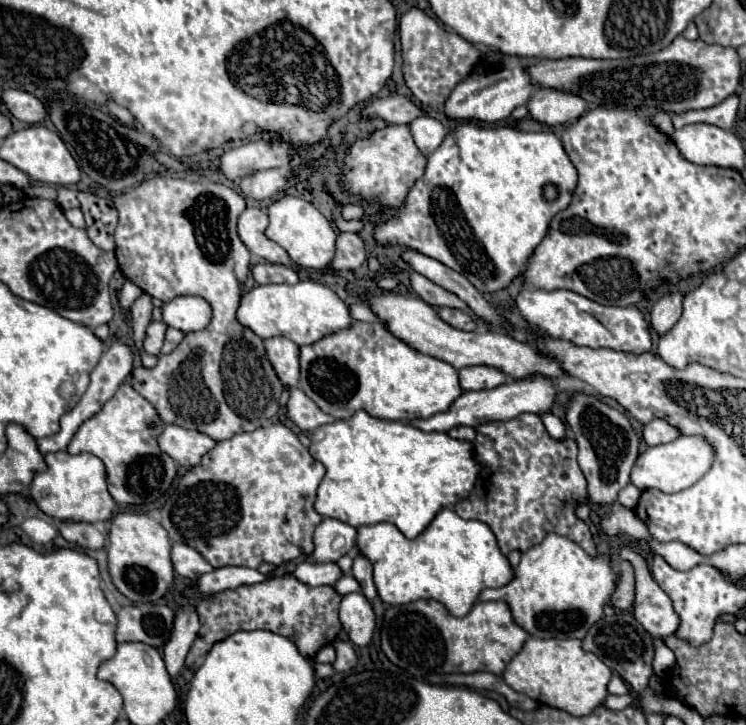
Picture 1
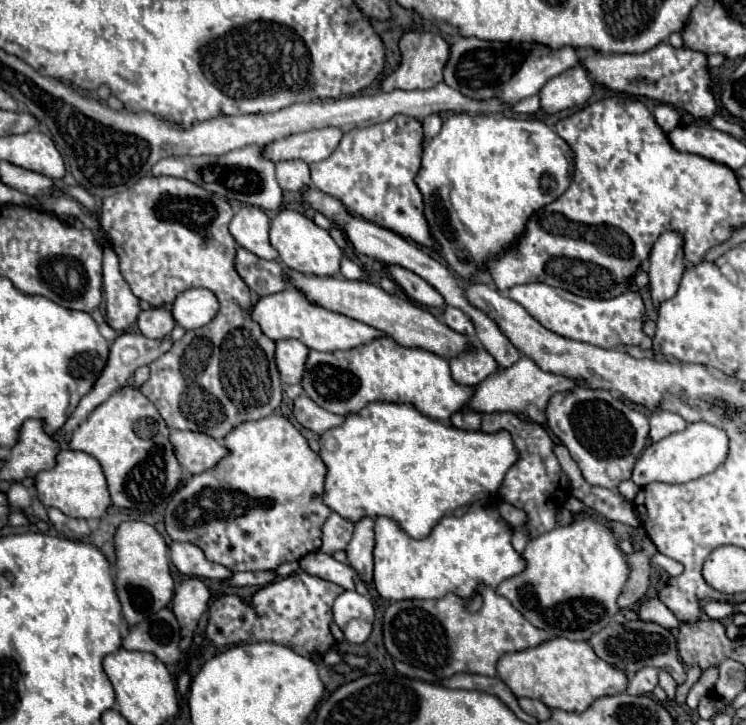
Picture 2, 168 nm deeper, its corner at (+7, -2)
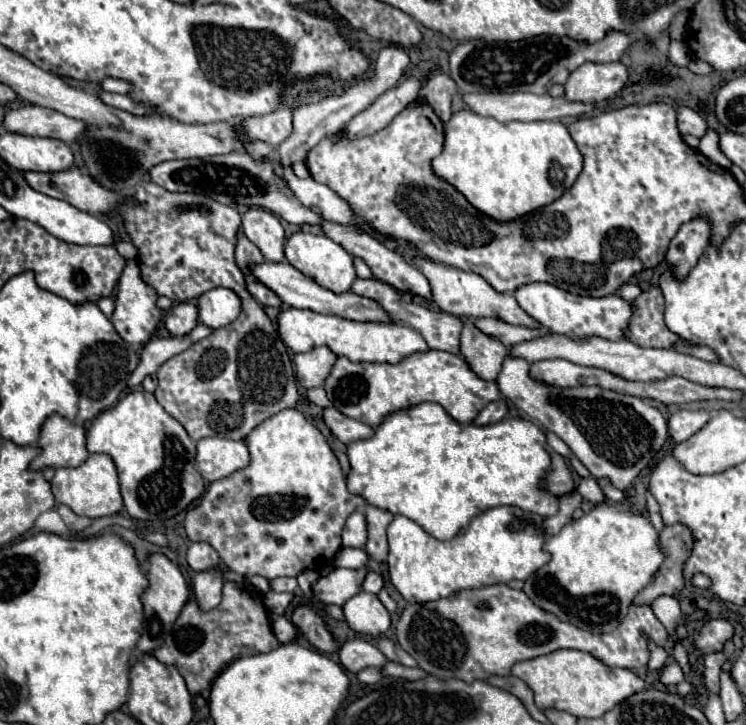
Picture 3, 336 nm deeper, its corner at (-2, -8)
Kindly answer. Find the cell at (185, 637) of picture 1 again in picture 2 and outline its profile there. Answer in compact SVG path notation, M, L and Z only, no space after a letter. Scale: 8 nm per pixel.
M190 577L182 581L180 587L176 589L172 599L172 609L182 625L182 637L184 637L180 643L182 649L190 647L198 621L208 607L208 599L210 599L210 591L204 585L204 581L200 581L198 577Z

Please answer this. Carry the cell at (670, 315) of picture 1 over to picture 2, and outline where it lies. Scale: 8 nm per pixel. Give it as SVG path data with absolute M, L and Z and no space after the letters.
M676 231L662 233L652 247L648 269L652 301L656 307L676 295L684 269L686 263L682 251L682 235L678 235Z

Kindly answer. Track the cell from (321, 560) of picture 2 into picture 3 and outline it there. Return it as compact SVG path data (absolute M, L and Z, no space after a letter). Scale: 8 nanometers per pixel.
M367 571L367 575L365 575L361 587L363 587L363 591L367 591L367 593L379 593L381 587L383 587L383 579L381 579L379 573Z

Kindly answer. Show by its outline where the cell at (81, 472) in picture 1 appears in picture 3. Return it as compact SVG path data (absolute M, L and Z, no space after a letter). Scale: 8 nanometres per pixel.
M103 453L89 455L87 461L81 463L79 467L55 469L55 477L51 479L51 491L53 491L57 503L63 503L73 513L85 515L89 519L97 519L97 517L105 517L105 515L115 515L123 507L115 463L111 461L109 455L103 455Z

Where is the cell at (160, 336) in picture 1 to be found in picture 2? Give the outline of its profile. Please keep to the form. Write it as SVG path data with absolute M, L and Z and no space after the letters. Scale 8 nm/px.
M154 307L148 311L142 311L138 317L138 327L142 335L150 339L164 339L170 335L170 331L176 327L174 317L170 315L170 309L166 307Z

